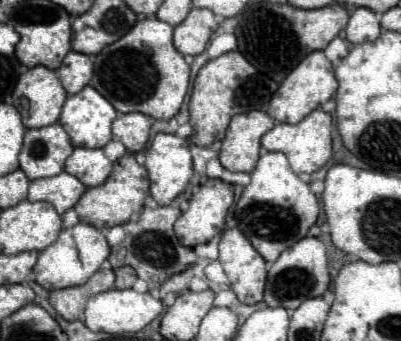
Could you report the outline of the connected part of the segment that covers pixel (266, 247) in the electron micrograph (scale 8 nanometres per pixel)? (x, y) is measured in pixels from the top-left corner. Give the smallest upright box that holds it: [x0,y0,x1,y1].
[234,138,318,262]

